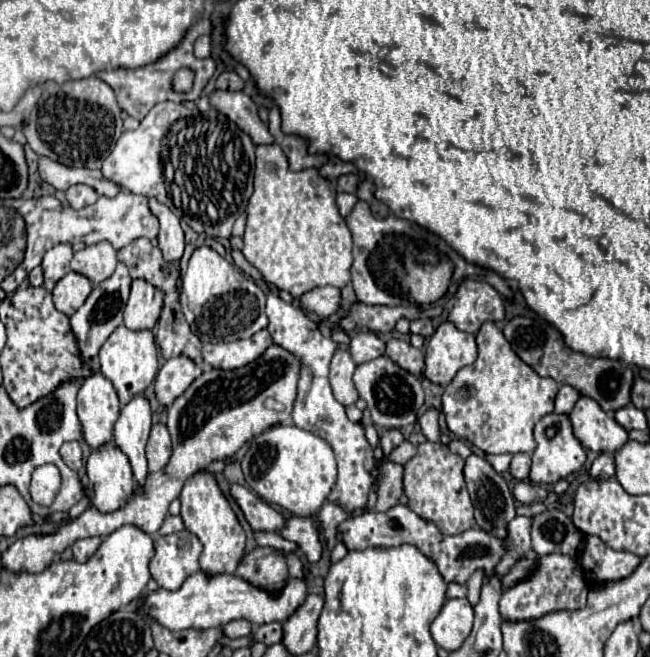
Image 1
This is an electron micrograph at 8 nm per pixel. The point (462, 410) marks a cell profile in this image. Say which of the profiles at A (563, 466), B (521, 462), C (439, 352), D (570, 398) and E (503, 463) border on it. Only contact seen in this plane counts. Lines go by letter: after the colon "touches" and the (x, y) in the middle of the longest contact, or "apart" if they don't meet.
A: touches (533, 429)
B: touches (522, 452)
C: touches (467, 365)
D: touches (554, 398)
E: touches (499, 453)

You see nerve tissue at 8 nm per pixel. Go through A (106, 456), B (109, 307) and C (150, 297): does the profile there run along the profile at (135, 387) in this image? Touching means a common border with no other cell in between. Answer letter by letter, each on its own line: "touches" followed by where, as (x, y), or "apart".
A: apart
B: touches (106, 340)
C: touches (136, 330)

